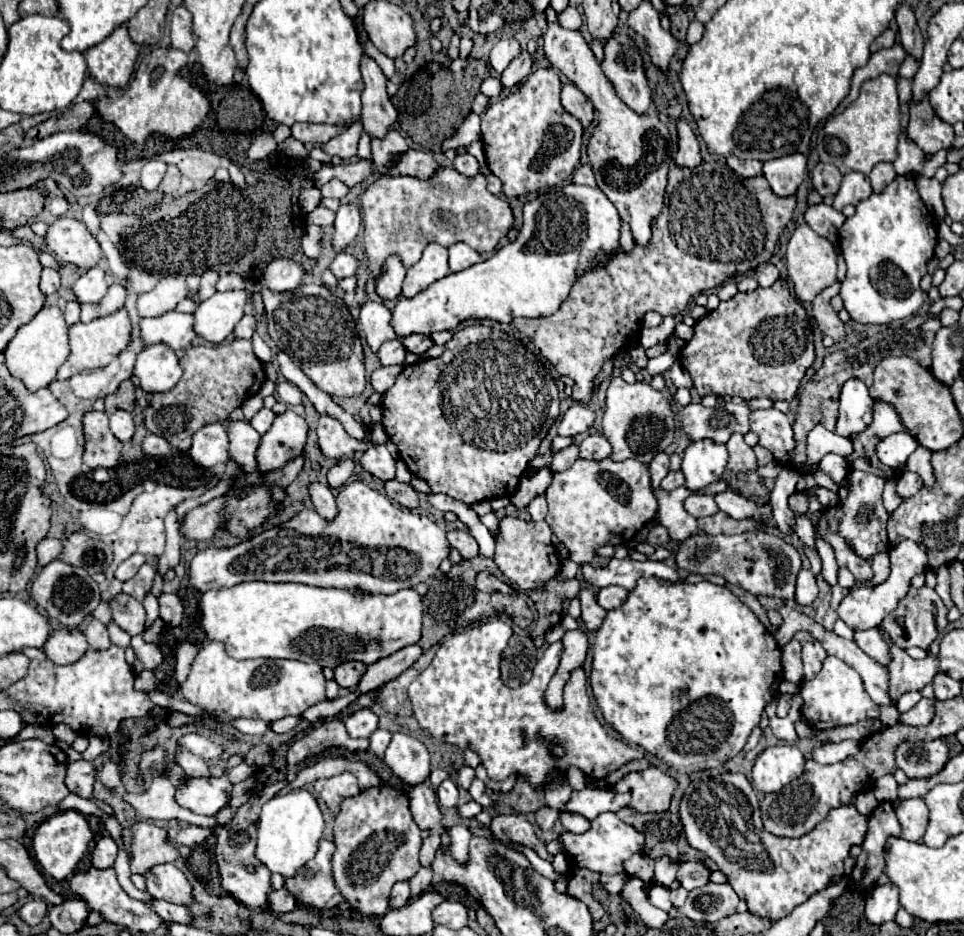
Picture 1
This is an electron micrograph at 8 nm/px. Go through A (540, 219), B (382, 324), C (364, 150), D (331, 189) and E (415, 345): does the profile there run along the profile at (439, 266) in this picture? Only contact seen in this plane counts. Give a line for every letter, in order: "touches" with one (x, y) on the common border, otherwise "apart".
A: touches (428, 286)
B: apart
C: apart
D: apart
E: apart

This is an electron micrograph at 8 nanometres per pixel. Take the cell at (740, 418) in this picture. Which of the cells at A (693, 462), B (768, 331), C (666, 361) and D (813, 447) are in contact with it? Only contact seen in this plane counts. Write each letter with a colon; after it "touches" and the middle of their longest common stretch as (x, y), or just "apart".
A: touches (710, 439)
B: touches (760, 396)
C: apart
D: apart

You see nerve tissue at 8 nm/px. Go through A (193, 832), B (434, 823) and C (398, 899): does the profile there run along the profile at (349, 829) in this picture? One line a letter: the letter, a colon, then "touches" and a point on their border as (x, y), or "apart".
A: apart
B: touches (411, 813)
C: touches (391, 891)

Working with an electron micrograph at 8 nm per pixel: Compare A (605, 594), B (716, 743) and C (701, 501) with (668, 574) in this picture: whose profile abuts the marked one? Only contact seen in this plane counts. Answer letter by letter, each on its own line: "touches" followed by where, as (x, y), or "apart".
A: touches (614, 585)
B: touches (658, 579)
C: apart

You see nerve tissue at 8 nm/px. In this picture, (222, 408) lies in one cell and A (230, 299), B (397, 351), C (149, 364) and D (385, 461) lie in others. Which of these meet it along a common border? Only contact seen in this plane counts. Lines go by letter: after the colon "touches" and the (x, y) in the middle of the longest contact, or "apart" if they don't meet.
A: touches (218, 342)
B: apart
C: touches (177, 381)
D: apart

